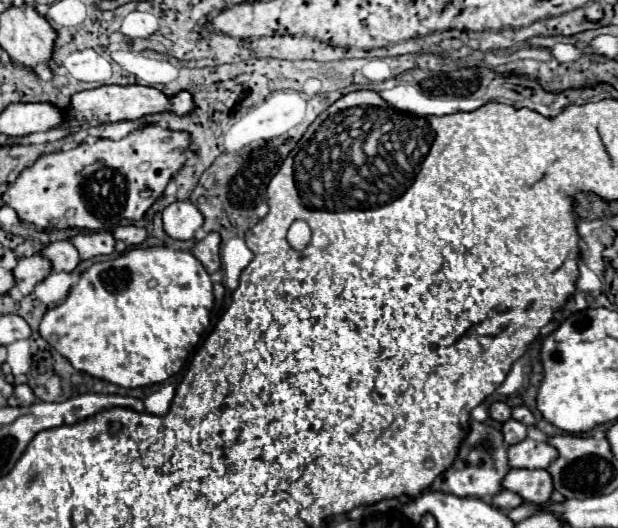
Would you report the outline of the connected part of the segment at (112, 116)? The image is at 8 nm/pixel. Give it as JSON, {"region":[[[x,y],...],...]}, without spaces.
{"region":[[[128,84],[128,86],[100,86],[94,90],[82,90],[72,96],[72,108],[68,110],[68,124],[82,124],[82,122],[122,122],[122,120],[138,120],[148,114],[160,114],[160,112],[172,112],[178,116],[186,116],[196,108],[194,96],[188,90],[180,90],[174,96],[166,96],[162,90],[154,86],[140,86],[140,84]]]}

